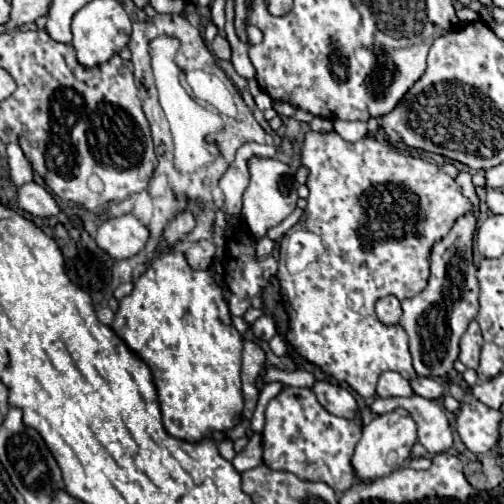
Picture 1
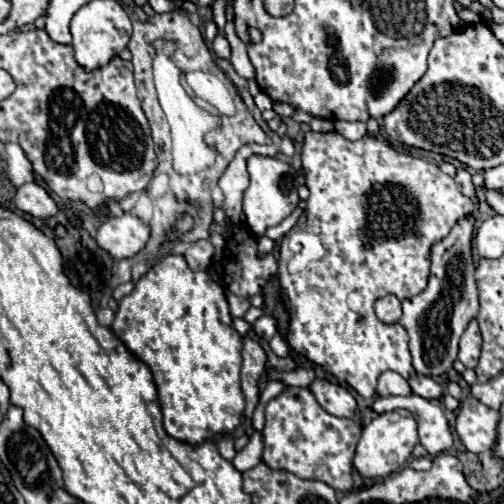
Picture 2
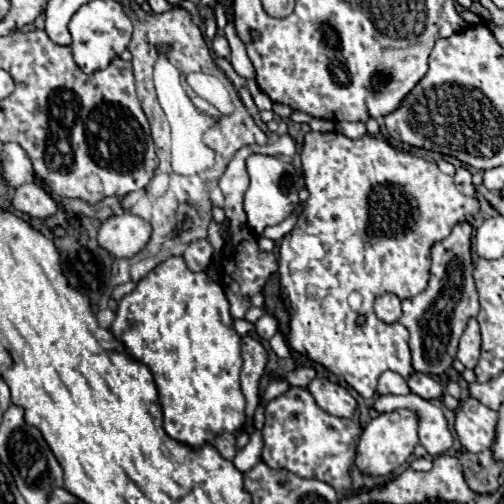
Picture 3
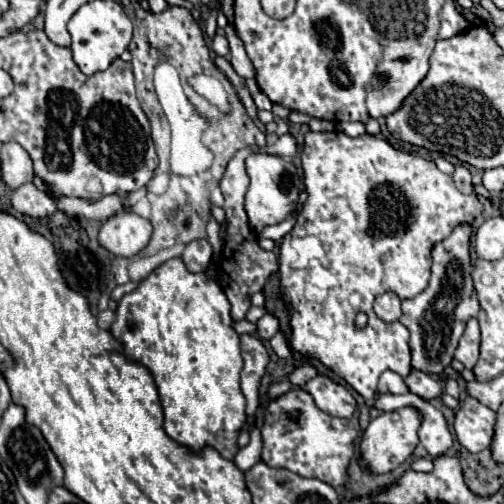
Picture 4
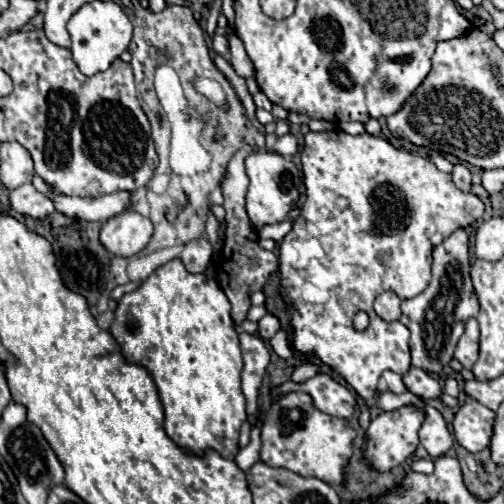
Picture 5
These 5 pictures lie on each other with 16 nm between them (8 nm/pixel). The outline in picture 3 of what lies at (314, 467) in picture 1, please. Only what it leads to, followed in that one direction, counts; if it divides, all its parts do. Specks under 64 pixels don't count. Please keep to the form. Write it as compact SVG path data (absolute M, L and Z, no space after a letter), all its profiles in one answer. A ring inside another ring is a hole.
M288 388L266 406L266 424L262 428L262 462L270 468L290 470L300 478L322 480L334 490L346 492L352 486L350 466L360 434L362 428L354 420L324 412L306 388Z

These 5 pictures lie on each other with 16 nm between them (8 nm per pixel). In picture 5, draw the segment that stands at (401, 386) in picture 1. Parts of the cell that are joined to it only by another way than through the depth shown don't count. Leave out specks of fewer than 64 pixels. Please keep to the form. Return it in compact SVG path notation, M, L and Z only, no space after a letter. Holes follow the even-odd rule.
M384 372L380 376L380 382L378 382L378 392L394 392L394 394L402 394L406 392L408 388L404 386L402 382L402 376L396 374L396 372Z

